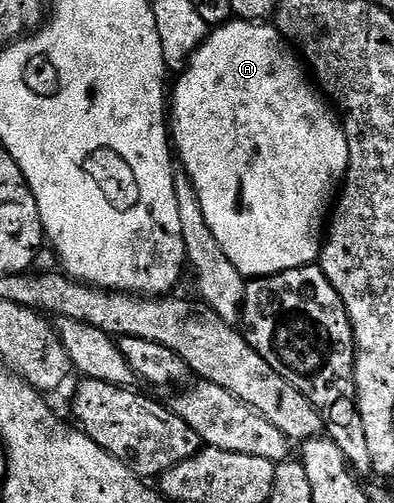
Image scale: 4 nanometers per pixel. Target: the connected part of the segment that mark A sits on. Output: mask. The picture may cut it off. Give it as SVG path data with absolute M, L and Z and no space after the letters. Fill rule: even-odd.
M230 19L210 32L205 42L189 58L185 68L180 70L178 77L181 78L178 79L177 86L174 89L172 86L171 89L171 141L175 146L180 168L181 165L185 168L182 169L184 176L188 177L197 192L199 207L203 207L203 217L207 219L207 227L211 227L211 235L219 239L219 247L223 247L227 259L231 259L231 263L235 263L239 272L249 279L272 277L274 273L282 273L288 269L302 269L304 265L312 265L320 258L323 222L334 208L335 198L349 169L349 148L342 122L335 116L330 102L315 88L298 54L296 52L293 54L292 51L294 52L290 42L281 36L276 24Z

